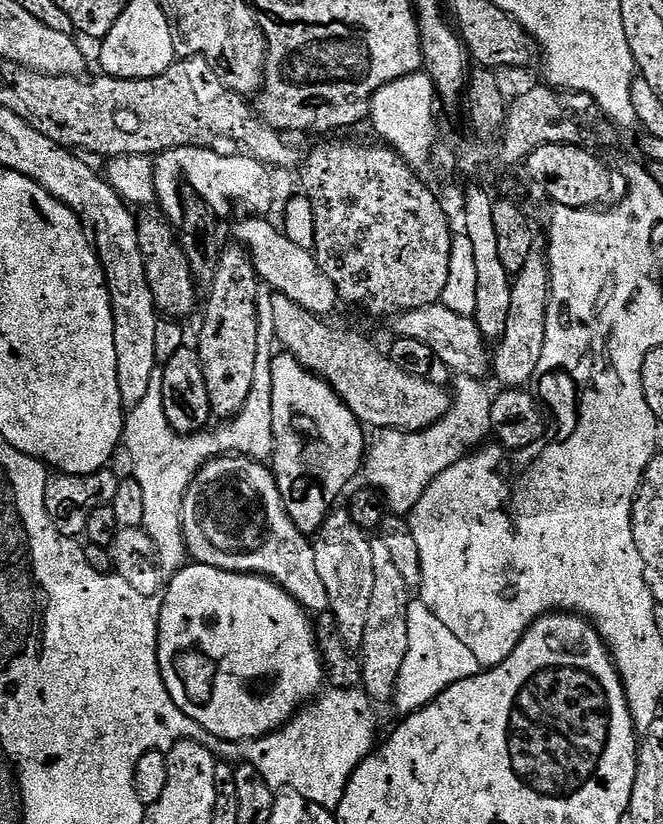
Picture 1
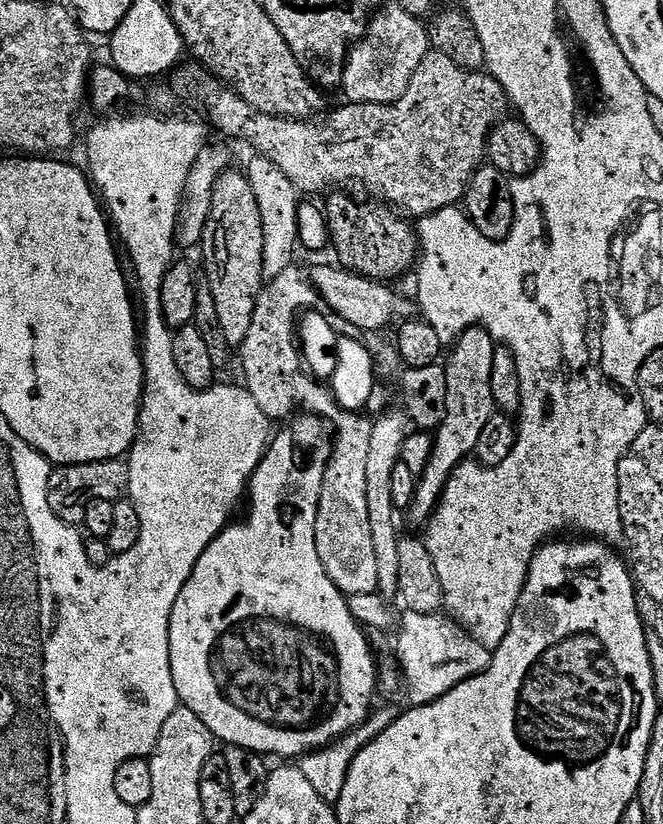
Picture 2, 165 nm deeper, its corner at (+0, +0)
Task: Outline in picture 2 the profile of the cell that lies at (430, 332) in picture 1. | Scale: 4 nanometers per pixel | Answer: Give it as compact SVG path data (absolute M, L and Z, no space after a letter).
M324 264L321 268L311 269L310 279L312 285L317 290L319 299L324 300L333 309L331 310L335 315L346 318L346 322L350 322L350 326L354 326L361 333L363 332L380 332L383 328L388 328L392 323L395 325L397 322L403 321L405 318L411 317L414 312L414 304L411 299L408 300L404 296L399 296L398 293L392 289L387 283L370 280L366 276L360 276L358 273L351 271L343 266L335 266L331 268L330 265Z

